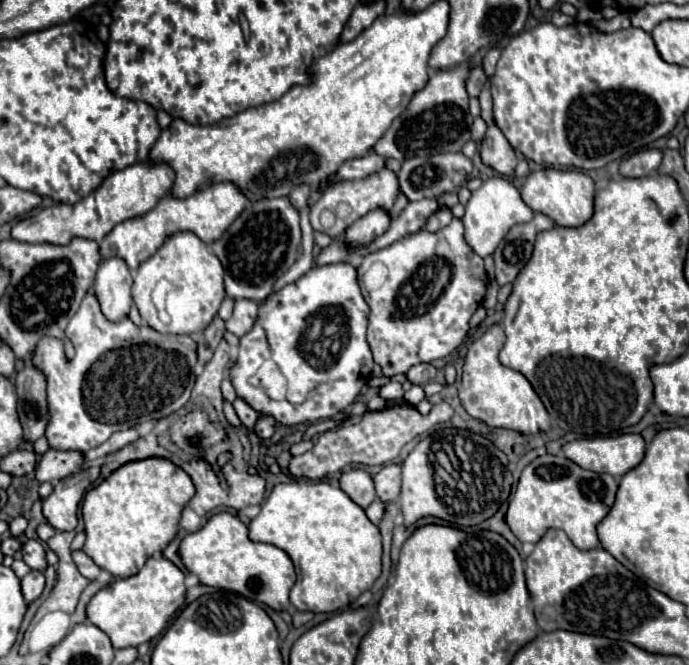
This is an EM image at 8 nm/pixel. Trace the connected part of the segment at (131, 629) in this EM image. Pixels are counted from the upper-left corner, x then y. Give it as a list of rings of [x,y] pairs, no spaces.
[[[154,554],[146,560],[136,576],[114,580],[110,586],[102,588],[88,604],[88,620],[110,636],[114,648],[140,646],[142,642],[148,642],[166,630],[174,614],[184,606],[184,600],[184,572],[174,562]]]

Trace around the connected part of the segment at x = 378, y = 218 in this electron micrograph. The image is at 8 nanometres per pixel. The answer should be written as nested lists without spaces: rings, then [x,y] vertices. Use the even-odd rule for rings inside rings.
[[[376,208],[368,212],[366,216],[358,218],[348,230],[346,240],[358,240],[358,244],[366,244],[366,240],[374,240],[374,236],[380,236],[390,226],[390,214],[382,208]]]

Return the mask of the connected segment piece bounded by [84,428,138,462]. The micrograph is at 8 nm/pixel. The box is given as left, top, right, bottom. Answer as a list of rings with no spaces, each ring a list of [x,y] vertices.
[[[134,428],[124,430],[124,432],[114,432],[104,444],[100,444],[100,446],[84,452],[84,460],[90,462],[90,460],[96,460],[96,458],[104,458],[104,456],[114,454],[114,452],[118,452],[120,448],[132,444],[134,440],[138,440],[138,432],[136,432]]]

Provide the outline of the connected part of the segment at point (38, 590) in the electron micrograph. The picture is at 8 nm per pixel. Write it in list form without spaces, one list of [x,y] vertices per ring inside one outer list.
[[[32,570],[22,578],[22,592],[24,592],[26,602],[36,600],[42,594],[42,590],[44,590],[44,574],[42,572]]]

